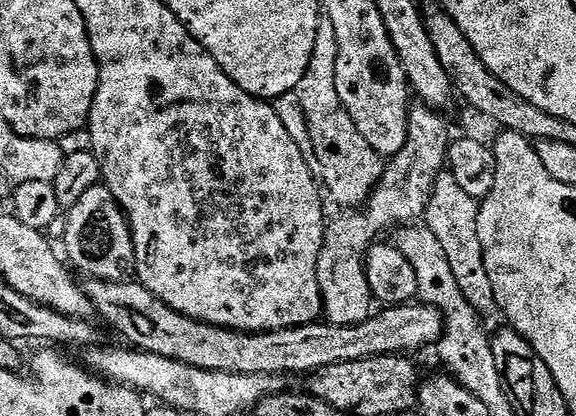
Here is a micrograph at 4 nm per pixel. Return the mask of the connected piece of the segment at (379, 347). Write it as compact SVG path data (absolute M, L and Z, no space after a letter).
M91 278L83 284L83 293L91 299L96 313L100 317L103 315L127 339L124 341L128 345L205 371L243 375L309 374L318 368L370 356L411 354L414 348L438 345L443 338L443 313L432 304L422 302L392 304L359 324L316 322L292 328L272 328L268 332L239 332L236 328L222 328L181 314L158 300L144 284L130 279Z

